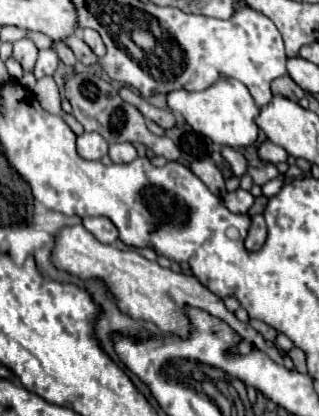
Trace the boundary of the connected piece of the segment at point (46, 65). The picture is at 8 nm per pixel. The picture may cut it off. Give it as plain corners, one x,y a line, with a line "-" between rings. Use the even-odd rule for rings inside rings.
42,49
38,55
38,61
36,61
36,67
34,67
36,79
40,79
44,75
54,75
54,71
58,69
58,63
60,63
60,59
54,49

